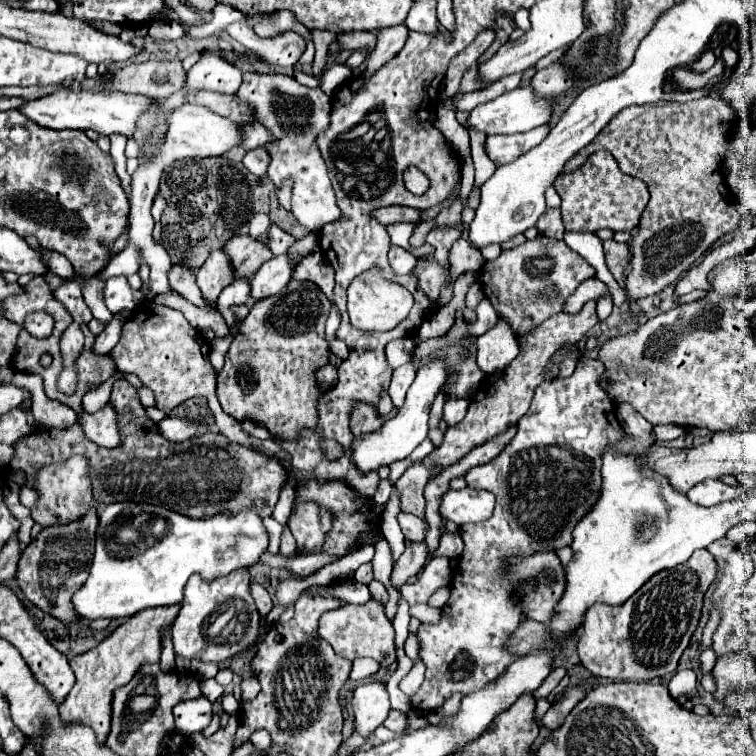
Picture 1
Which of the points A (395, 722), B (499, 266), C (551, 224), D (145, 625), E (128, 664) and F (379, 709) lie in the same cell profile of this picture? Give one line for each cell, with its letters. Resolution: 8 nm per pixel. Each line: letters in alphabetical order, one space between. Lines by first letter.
A
B
C
D E
F

